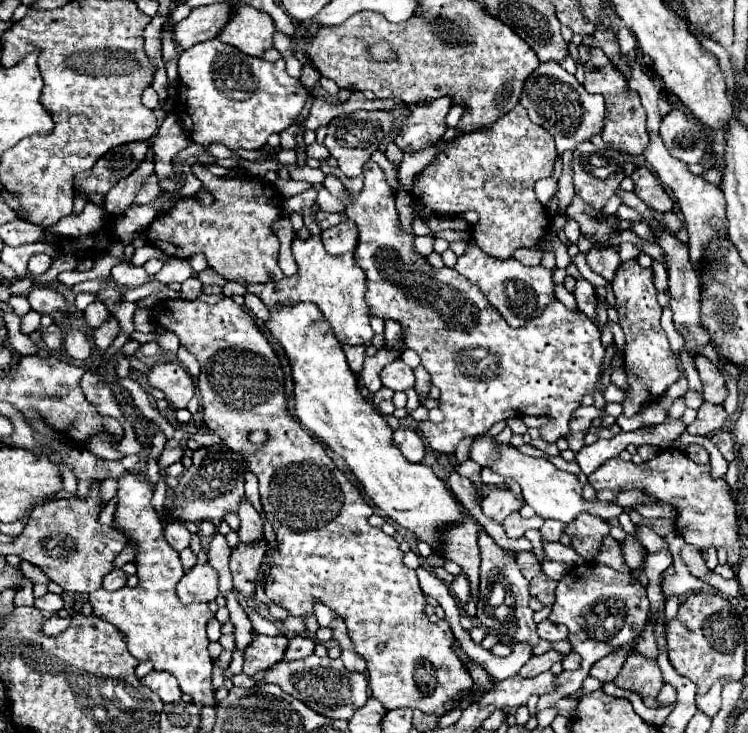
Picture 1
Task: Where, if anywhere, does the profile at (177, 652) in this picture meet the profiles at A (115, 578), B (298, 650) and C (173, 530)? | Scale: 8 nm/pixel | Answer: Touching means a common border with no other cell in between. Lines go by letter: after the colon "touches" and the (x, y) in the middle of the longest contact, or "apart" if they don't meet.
A: touches (113, 590)
B: apart
C: touches (166, 540)

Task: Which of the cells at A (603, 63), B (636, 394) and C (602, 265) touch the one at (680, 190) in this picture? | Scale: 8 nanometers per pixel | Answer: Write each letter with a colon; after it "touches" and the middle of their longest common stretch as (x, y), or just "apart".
A: touches (648, 143)
B: apart
C: apart

